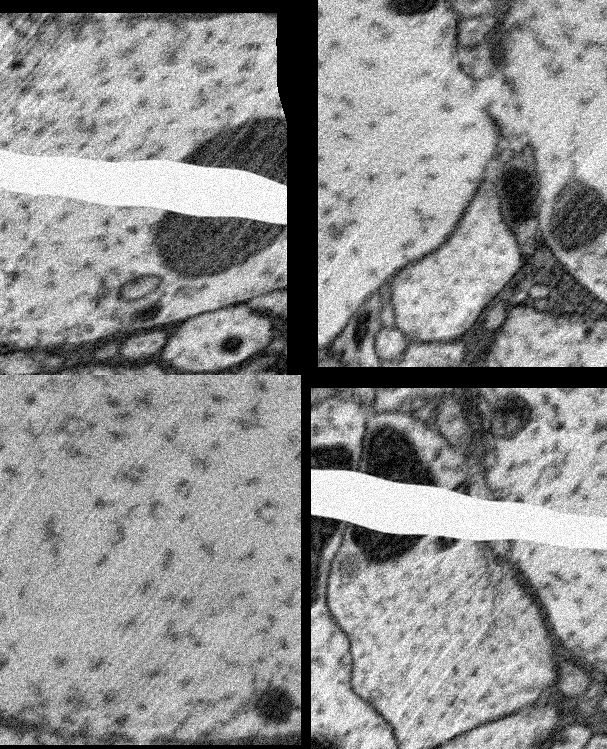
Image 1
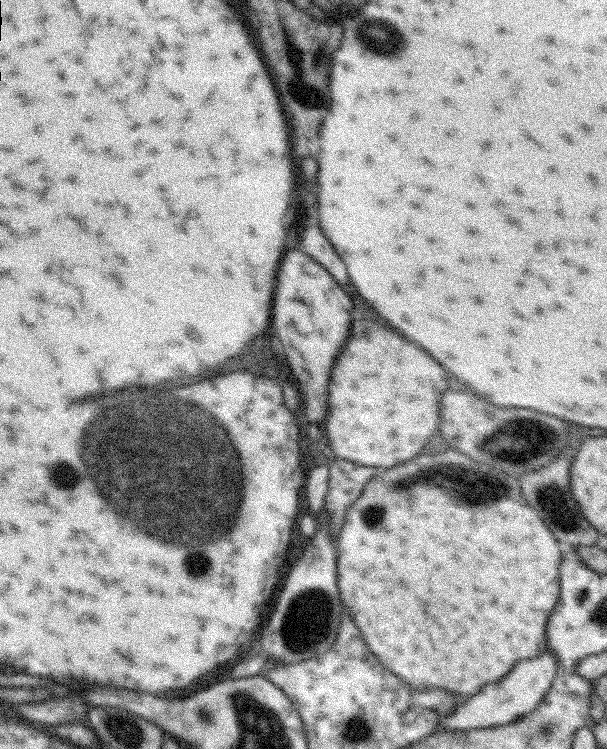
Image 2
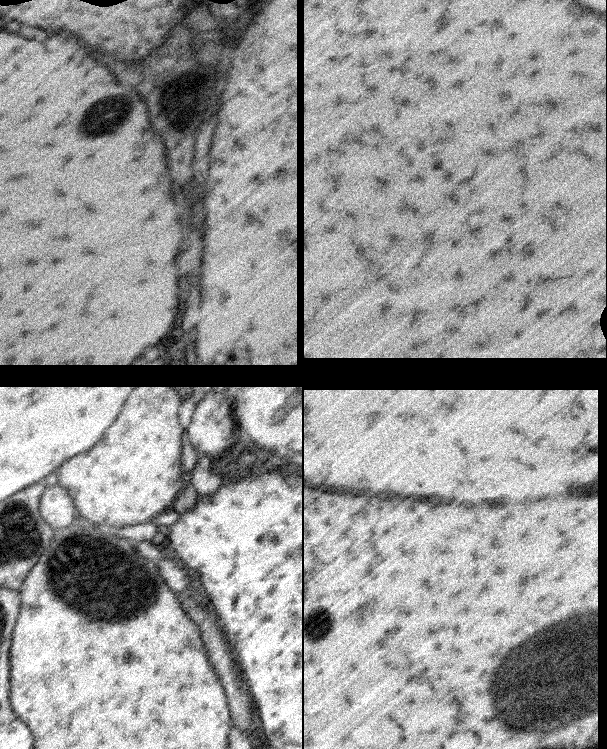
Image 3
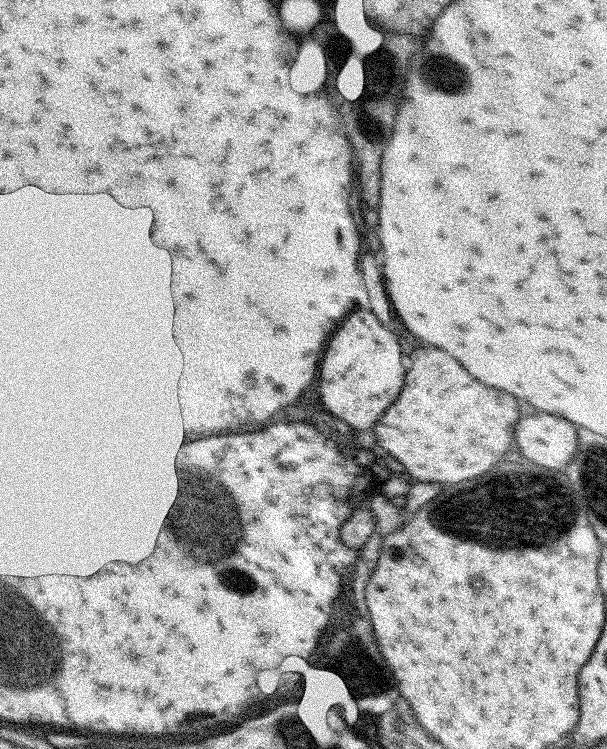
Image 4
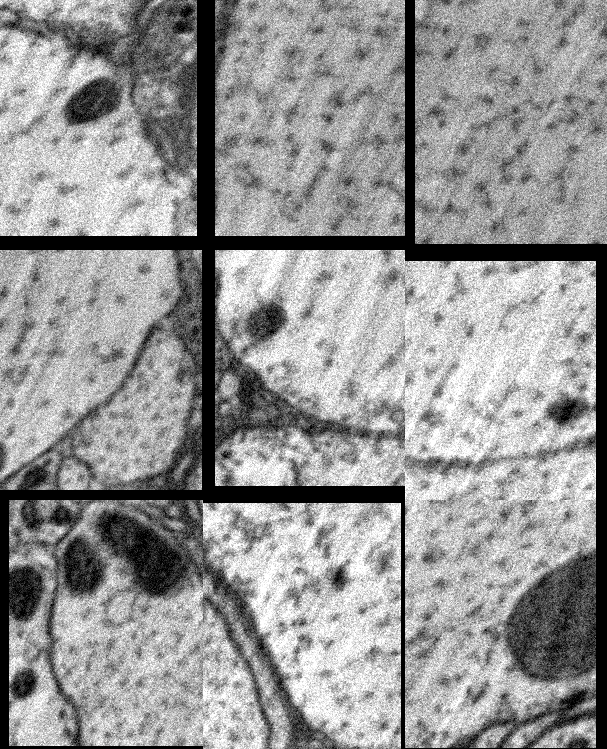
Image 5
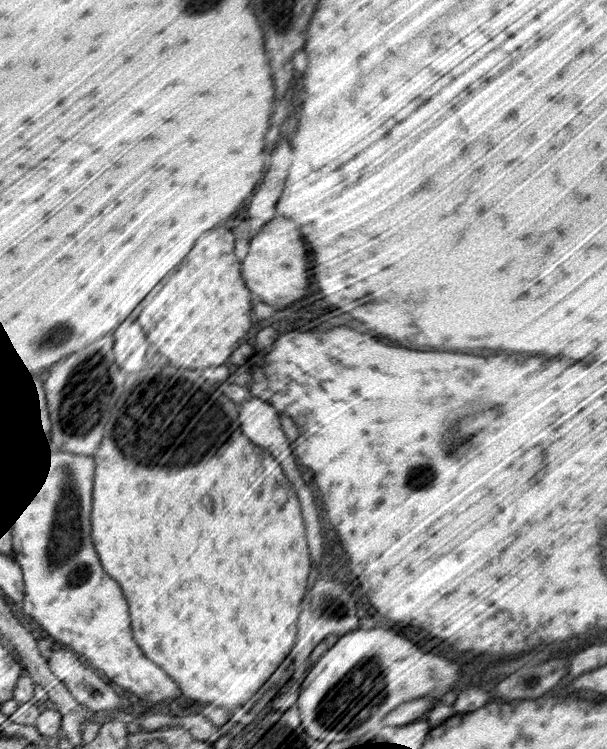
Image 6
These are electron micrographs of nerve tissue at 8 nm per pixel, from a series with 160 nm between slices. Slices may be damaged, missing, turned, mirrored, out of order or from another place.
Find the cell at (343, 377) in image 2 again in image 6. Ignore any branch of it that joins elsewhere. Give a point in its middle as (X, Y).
(196, 314)

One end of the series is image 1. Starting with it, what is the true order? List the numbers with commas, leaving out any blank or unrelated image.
1, 5, 3, 6, 4, 2

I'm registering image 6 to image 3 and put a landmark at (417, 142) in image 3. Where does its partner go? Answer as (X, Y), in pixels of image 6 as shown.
(497, 33)

